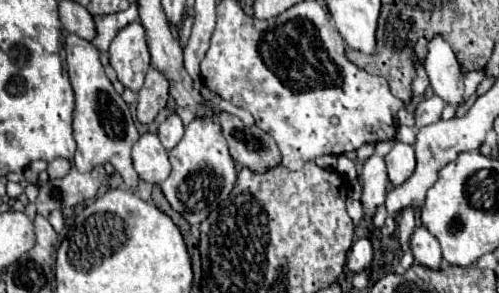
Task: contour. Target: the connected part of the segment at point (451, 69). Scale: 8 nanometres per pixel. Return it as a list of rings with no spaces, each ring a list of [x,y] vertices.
[[[439,35],[433,37],[429,43],[425,71],[429,75],[435,95],[439,95],[445,103],[453,107],[459,107],[463,103],[463,73],[459,69],[453,49]]]

